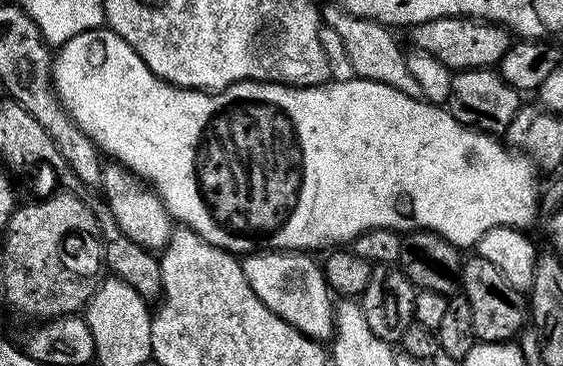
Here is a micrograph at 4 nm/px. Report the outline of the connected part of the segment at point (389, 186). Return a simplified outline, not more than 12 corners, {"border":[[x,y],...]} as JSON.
{"border":[[107,26],[52,88],[237,257],[537,222],[527,155],[354,77],[220,91]]}

